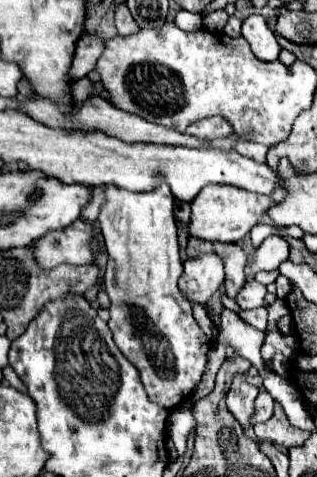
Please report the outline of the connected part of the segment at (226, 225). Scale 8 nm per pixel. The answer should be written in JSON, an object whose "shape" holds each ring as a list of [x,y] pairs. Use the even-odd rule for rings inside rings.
{"shape":[[[206,186],[192,202],[192,214],[188,224],[188,236],[206,240],[206,242],[238,242],[242,240],[252,226],[258,224],[258,218],[264,214],[264,208],[270,208],[270,202],[278,202],[286,192],[276,190],[272,196],[254,196],[252,192],[240,192],[238,188],[226,186]]]}

